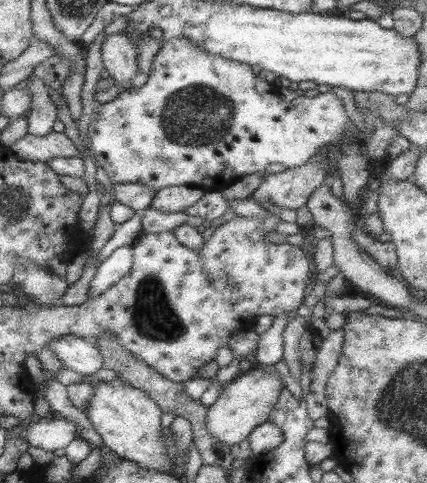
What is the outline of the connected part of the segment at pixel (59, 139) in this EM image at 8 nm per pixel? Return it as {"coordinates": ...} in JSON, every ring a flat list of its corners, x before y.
{"coordinates":[[53,131,47,132,45,136,33,136,27,132,10,146,10,151,16,153,20,160,41,163,56,156,79,156,79,151,64,133]]}

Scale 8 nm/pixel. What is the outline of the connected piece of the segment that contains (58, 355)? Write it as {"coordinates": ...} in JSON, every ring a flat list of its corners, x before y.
{"coordinates":[[65,334,51,338,45,345,57,361,85,377,104,368,101,353,93,347,90,339]]}

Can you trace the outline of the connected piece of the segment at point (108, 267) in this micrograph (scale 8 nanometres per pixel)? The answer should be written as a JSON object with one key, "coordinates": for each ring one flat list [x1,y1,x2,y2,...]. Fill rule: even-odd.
{"coordinates":[[132,246,116,248,105,260,102,260,88,286,87,299,97,298,103,290,113,286,119,278,130,273,132,265]]}

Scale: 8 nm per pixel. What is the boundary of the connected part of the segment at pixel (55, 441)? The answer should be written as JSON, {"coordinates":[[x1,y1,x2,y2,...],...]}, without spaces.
{"coordinates":[[51,414,28,425,27,431,20,436,29,446,37,446,41,450,57,450,67,447,75,438,76,425,67,418]]}

